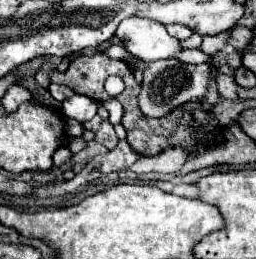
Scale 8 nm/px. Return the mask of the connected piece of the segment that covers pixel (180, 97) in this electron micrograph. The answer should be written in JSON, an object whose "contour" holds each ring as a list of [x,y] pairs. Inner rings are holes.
{"contour":[[[135,59],[135,65],[145,69],[141,93],[137,99],[139,99],[139,109],[147,117],[163,117],[171,109],[175,109],[187,101],[203,99],[207,95],[207,85],[213,79],[211,71],[215,71],[215,67],[211,63],[189,65],[189,63],[181,63],[177,59],[161,59],[157,63],[143,63],[143,61]]]}

